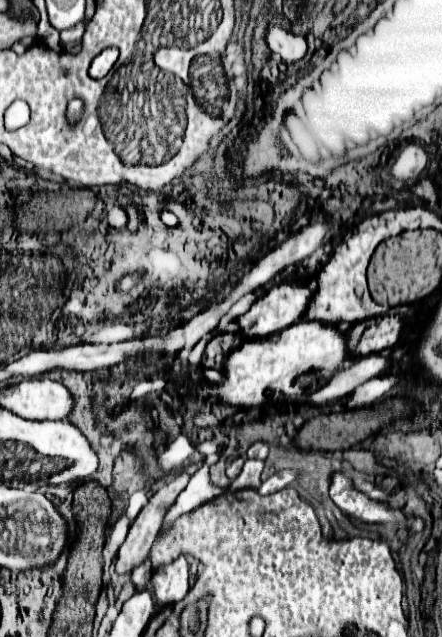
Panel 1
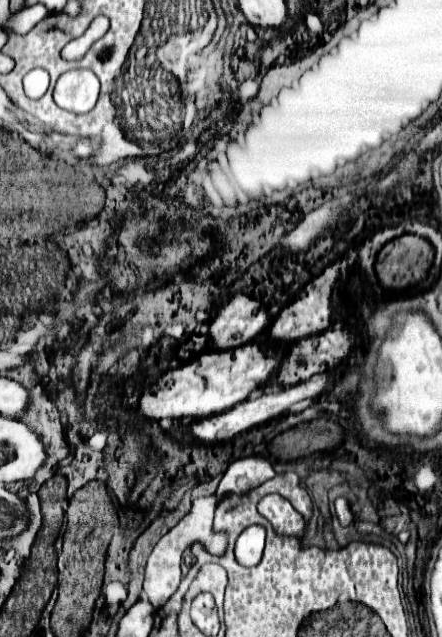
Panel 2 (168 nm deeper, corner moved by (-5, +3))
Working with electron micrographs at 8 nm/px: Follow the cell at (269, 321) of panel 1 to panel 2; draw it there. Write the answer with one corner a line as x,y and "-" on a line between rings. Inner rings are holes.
237,293
221,305
219,313
211,321
211,349
235,349
257,339
269,329
271,321
273,317
261,301

